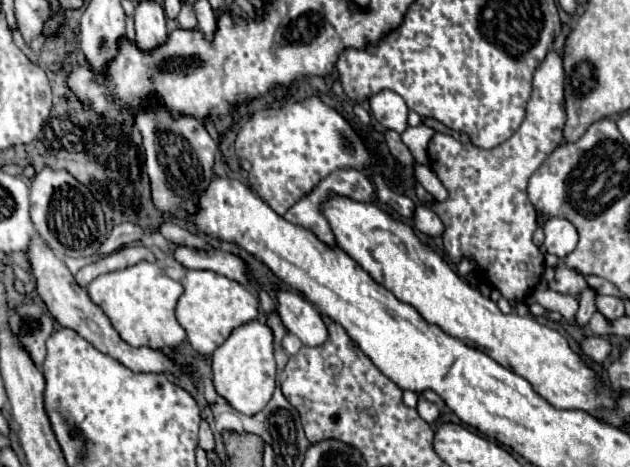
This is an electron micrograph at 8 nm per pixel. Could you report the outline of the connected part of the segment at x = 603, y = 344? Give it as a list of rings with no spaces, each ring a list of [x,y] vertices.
[[[585,336],[581,340],[581,350],[585,352],[585,356],[591,362],[601,364],[601,362],[607,360],[607,356],[611,352],[611,344],[605,338],[599,338],[599,336]]]

